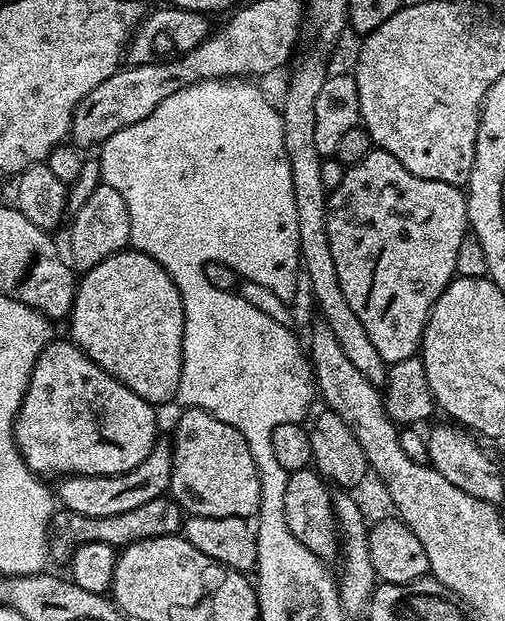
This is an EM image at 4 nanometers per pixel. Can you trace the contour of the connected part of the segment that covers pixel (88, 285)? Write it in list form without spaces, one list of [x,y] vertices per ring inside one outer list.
[[[122,250],[84,272],[68,323],[77,348],[139,397],[160,405],[176,396],[181,380],[185,306],[175,281],[150,255]]]

